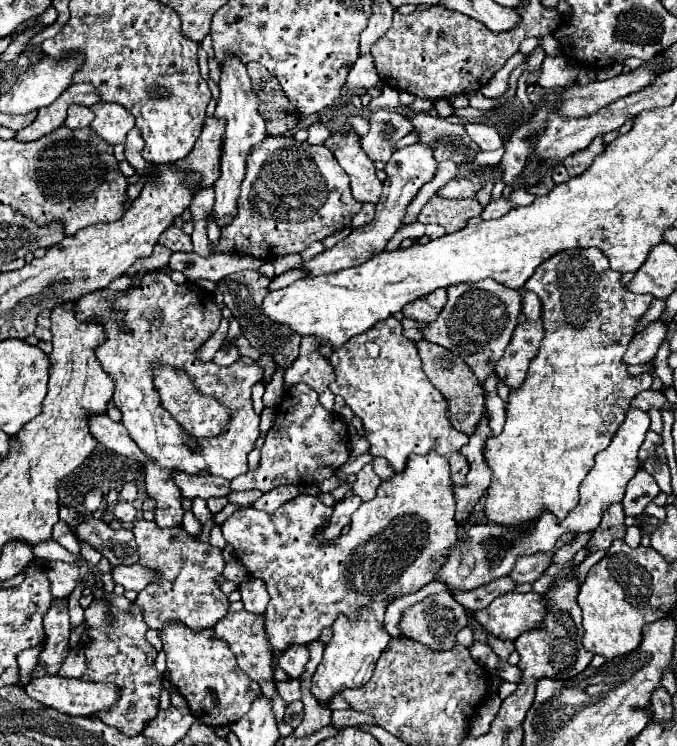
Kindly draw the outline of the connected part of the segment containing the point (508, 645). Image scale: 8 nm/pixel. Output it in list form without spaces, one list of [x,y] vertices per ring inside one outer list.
[[[487,635],[487,643],[499,659],[507,659],[509,653],[515,651],[515,643],[509,641],[509,639],[499,639],[499,637],[493,637],[493,635]]]

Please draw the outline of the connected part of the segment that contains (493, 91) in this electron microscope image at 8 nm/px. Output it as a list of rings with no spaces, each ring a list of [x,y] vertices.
[[[515,53],[505,65],[503,65],[503,69],[499,69],[493,77],[491,77],[491,81],[481,89],[481,93],[485,95],[485,97],[491,97],[491,99],[499,99],[505,91],[507,91],[507,81],[509,81],[509,75],[511,75],[511,71],[515,69],[515,67],[519,67],[521,63],[523,63],[523,59],[525,59],[525,55],[521,55],[521,53]]]

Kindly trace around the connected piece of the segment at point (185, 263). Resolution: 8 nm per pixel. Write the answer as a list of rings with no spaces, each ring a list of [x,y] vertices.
[[[175,252],[170,258],[168,268],[171,271],[180,271],[193,283],[197,283],[199,279],[209,279],[217,283],[231,273],[243,269],[259,269],[263,263],[263,259],[240,253],[215,253],[209,257],[202,257],[194,252]]]

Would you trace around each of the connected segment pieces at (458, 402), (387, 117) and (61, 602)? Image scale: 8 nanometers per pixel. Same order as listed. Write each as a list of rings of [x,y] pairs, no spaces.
[[[419,341],[417,349],[419,349],[421,361],[423,361],[423,371],[427,373],[427,377],[433,381],[433,385],[441,391],[441,395],[449,403],[451,421],[455,423],[455,427],[459,427],[467,435],[475,433],[475,427],[479,425],[481,417],[485,415],[485,389],[477,381],[475,373],[471,373],[471,369],[463,363],[461,357],[453,355],[451,351],[447,351],[441,345],[435,345],[429,341]]]
[[[387,109],[371,113],[369,125],[369,133],[361,137],[361,149],[371,161],[389,161],[395,143],[411,131],[411,125],[403,115]]]
[[[55,599],[45,615],[45,647],[39,663],[47,669],[47,675],[55,675],[69,653],[69,613],[67,599]]]

